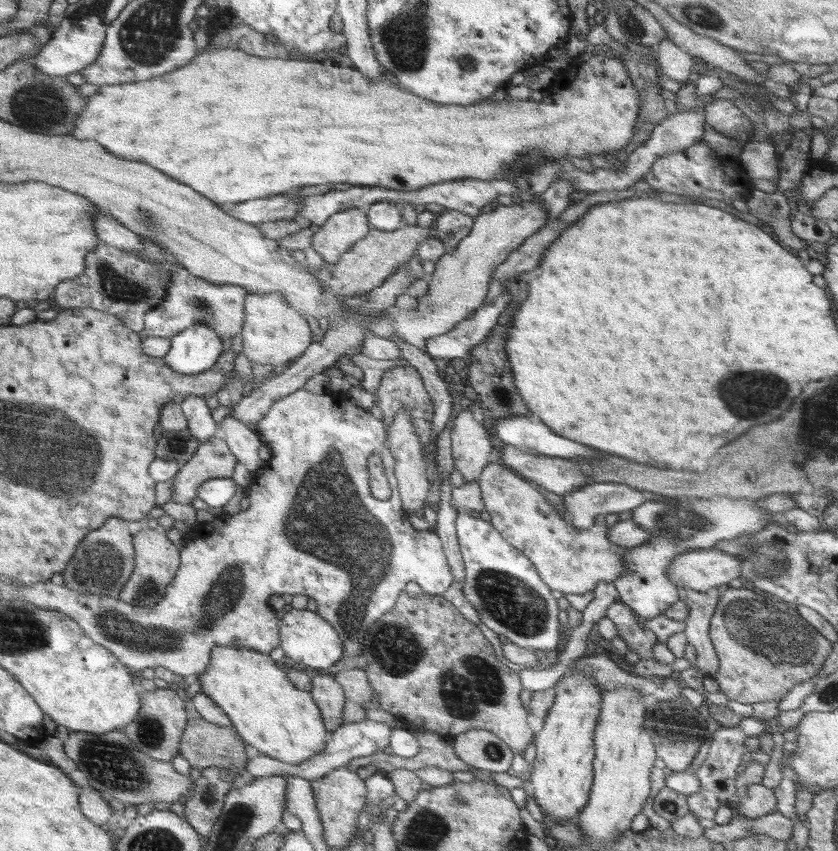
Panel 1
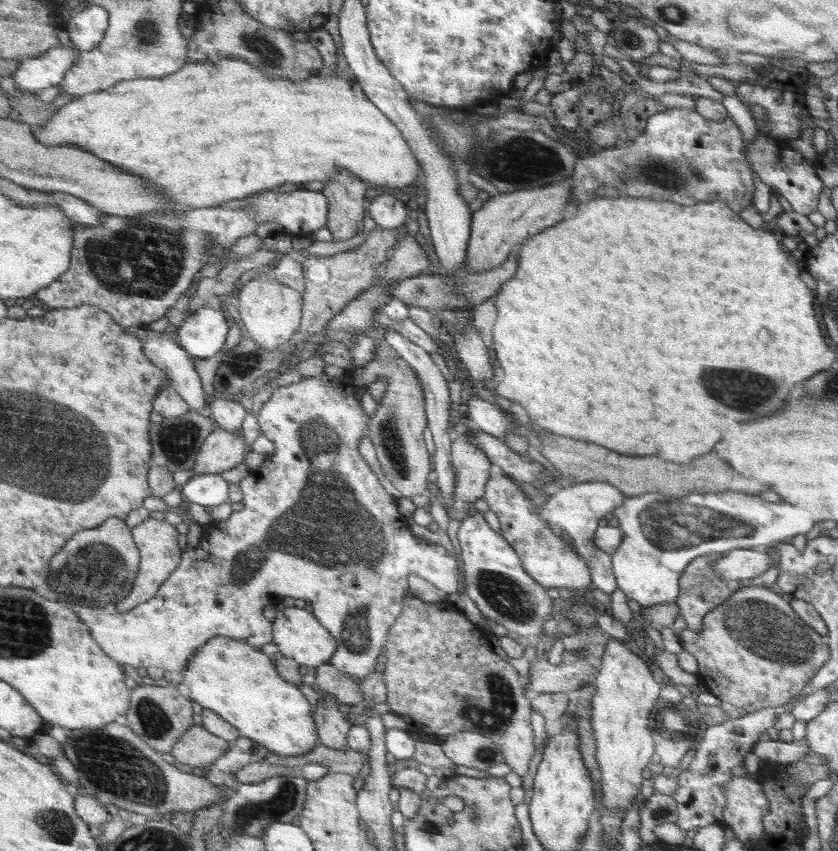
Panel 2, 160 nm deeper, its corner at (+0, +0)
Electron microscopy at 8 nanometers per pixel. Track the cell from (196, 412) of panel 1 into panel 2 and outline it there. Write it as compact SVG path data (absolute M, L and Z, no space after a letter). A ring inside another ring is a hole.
M148 330L144 354L154 365L165 370L166 377L170 378L169 386L188 404L190 412L201 415L207 413L208 395L204 393L195 364L190 362L188 354L176 341L166 332L160 334Z

